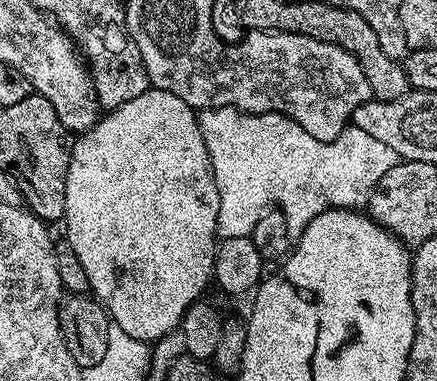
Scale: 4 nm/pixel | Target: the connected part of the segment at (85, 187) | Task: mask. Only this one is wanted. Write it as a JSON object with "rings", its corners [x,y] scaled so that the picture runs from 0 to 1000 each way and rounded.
{"rings":[[[343,226],[318,257],[300,257],[300,268],[281,268],[281,278],[243,291],[222,318],[215,336],[183,349],[165,370],[167,412],[153,436],[153,478],[149,480],[149,588],[146,627],[162,635],[162,656],[172,656],[172,677],[181,677],[190,709],[199,717],[204,766],[240,806],[252,843],[270,850],[275,864],[304,890],[334,898],[368,892],[407,869],[423,816],[471,774],[469,753],[487,735],[487,690],[497,664],[501,622],[497,575],[501,572],[501,499],[494,496],[483,415],[474,404],[474,383],[465,373],[460,333],[451,318],[453,297],[419,257],[400,257],[382,236],[364,236]]]}

